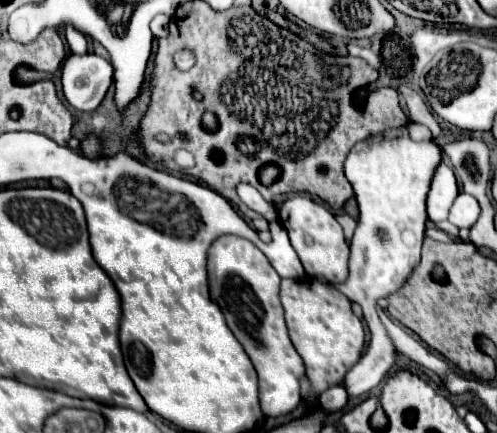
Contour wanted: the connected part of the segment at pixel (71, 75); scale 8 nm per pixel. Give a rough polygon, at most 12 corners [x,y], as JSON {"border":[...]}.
{"border":[[71,55],[63,93],[77,111],[95,111],[113,83],[107,59]]}

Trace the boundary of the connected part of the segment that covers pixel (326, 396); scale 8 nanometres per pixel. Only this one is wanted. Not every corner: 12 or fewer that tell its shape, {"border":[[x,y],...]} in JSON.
{"border":[[343,385],[321,395],[321,407],[329,413],[345,409],[349,397]]}

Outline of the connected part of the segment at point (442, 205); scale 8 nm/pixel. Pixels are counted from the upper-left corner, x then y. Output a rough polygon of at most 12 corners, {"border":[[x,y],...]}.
{"border":[[441,163],[427,197],[429,219],[445,221],[457,195],[455,175]]}

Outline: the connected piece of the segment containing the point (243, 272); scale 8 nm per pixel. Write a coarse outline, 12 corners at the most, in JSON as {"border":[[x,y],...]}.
{"border":[[247,239],[209,249],[211,299],[251,357],[267,417],[301,403],[281,277]]}

